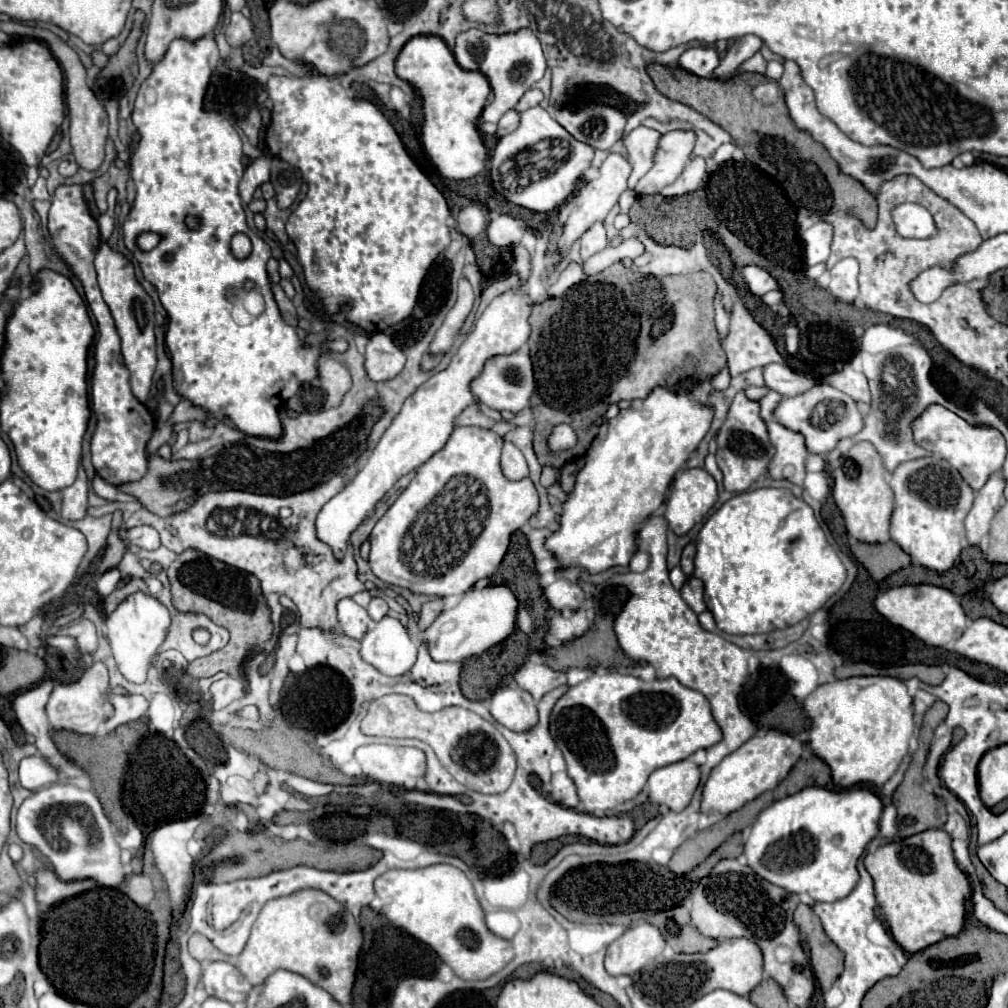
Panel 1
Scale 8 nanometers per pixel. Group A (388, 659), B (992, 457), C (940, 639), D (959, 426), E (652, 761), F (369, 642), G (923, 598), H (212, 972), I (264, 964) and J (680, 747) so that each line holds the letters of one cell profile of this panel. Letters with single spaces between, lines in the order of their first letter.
A F
B D
C G
E J
H
I

